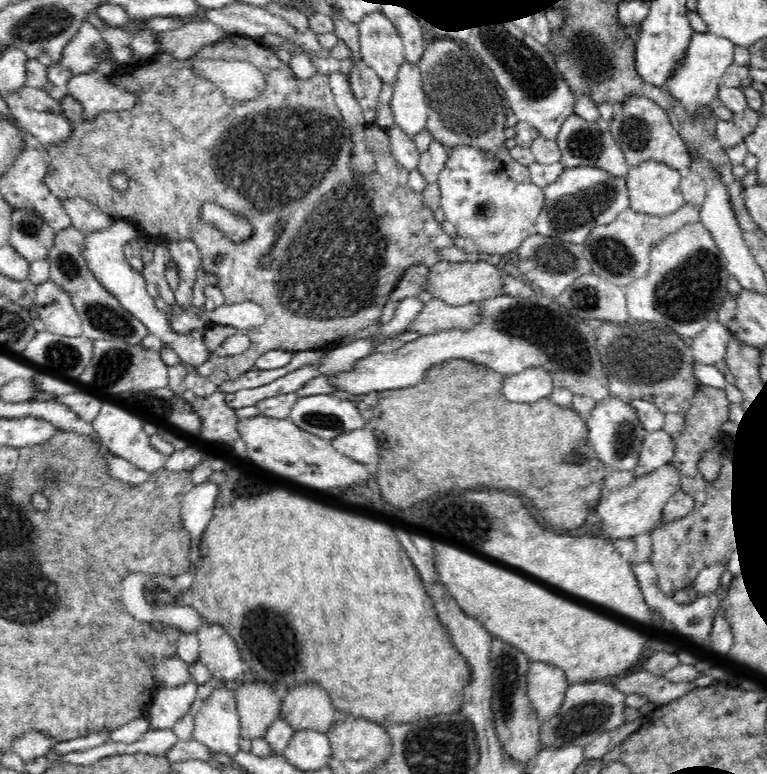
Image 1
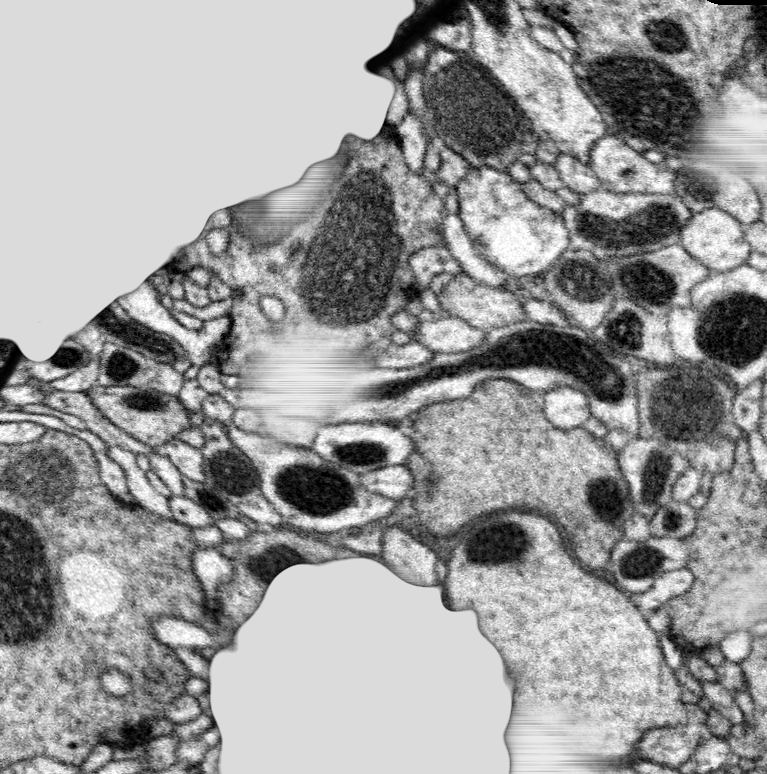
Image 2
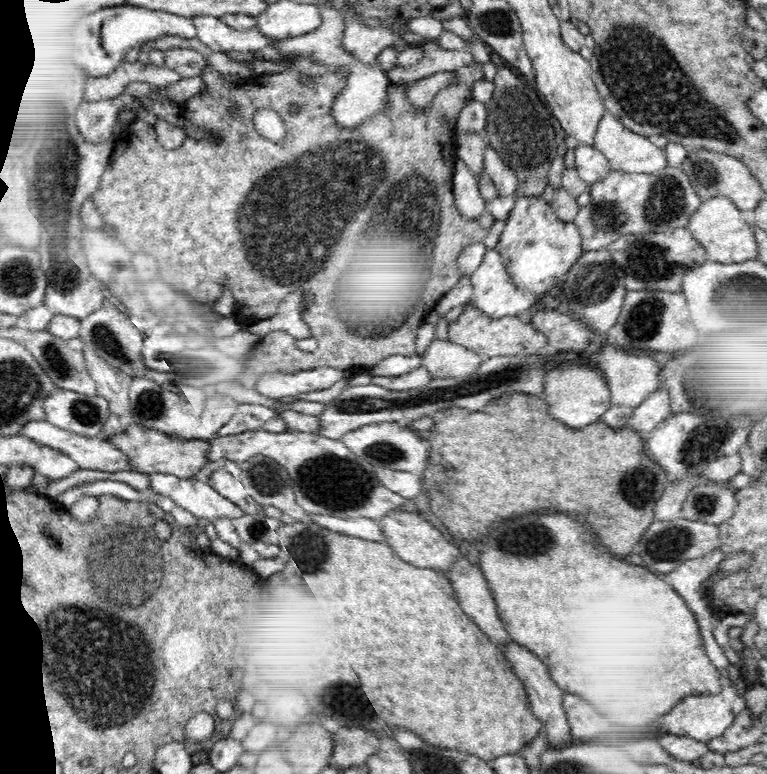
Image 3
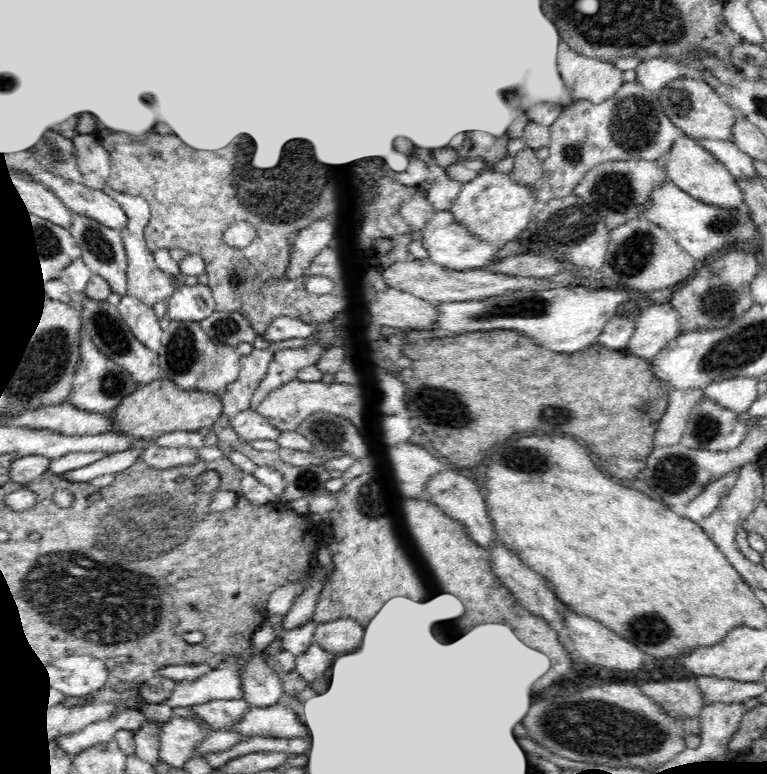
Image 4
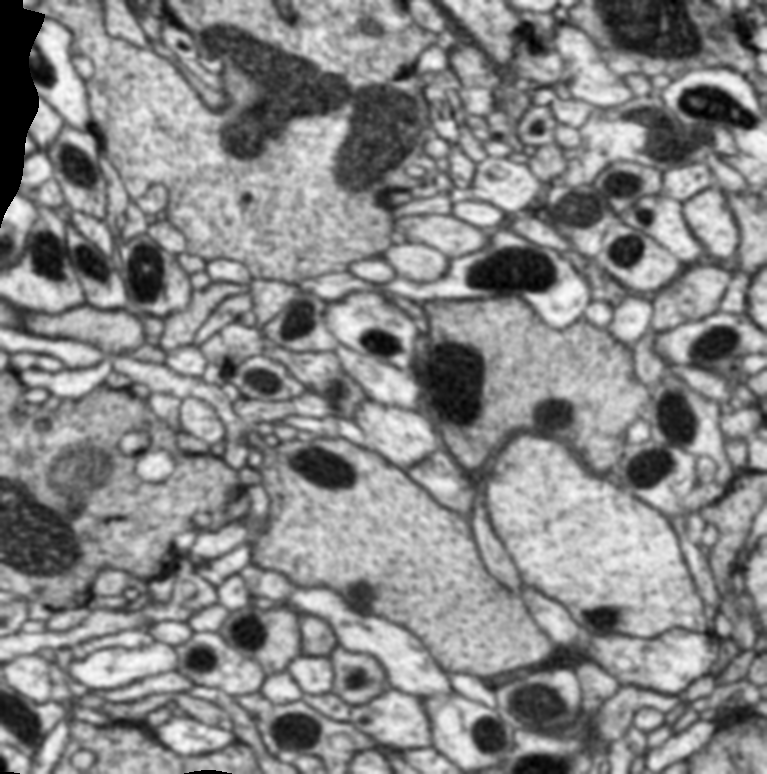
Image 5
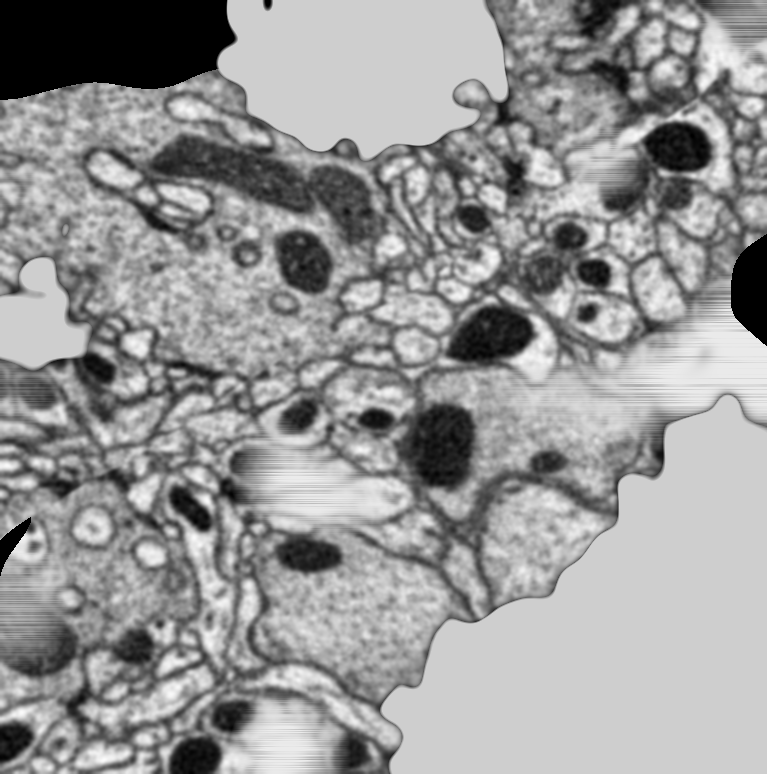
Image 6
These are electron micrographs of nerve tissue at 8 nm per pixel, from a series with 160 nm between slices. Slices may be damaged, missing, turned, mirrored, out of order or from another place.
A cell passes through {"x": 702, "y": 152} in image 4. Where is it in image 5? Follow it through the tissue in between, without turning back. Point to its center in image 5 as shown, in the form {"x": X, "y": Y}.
{"x": 708, "y": 213}

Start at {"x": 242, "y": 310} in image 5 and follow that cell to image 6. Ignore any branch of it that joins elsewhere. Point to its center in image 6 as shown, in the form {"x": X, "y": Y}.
{"x": 190, "y": 409}

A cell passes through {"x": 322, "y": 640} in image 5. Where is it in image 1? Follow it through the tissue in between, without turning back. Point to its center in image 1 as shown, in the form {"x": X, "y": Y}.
{"x": 306, "y": 708}

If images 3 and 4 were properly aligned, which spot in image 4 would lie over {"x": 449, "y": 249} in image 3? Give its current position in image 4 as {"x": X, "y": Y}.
{"x": 390, "y": 205}

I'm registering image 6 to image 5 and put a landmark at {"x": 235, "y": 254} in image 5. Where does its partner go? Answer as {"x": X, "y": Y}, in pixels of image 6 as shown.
{"x": 212, "y": 363}

